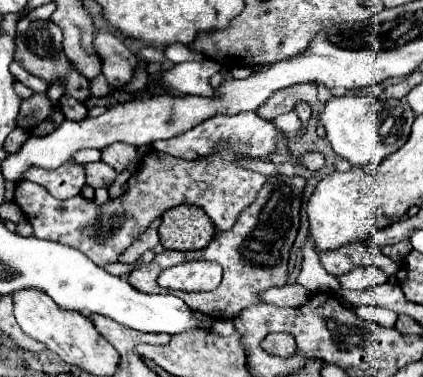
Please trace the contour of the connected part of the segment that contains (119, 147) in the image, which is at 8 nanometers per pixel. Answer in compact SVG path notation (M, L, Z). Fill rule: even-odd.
M114 142L102 150L102 162L110 164L116 172L122 172L136 158L136 148L124 142Z

